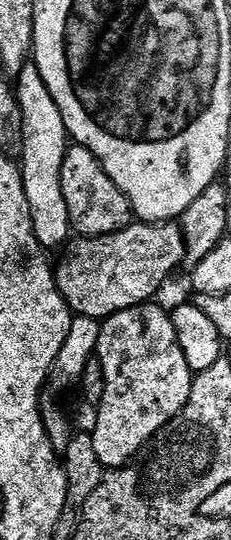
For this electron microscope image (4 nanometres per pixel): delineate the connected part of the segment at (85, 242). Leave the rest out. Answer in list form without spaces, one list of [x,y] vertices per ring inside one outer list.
[[[138,220],[115,234],[99,238],[79,237],[77,241],[65,251],[67,254],[56,262],[56,277],[58,291],[70,305],[71,311],[84,318],[105,320],[111,318],[116,312],[124,312],[124,308],[140,306],[144,302],[151,301],[155,297],[153,294],[169,280],[170,273],[178,265],[180,267],[183,265],[186,257],[186,241],[182,235],[182,227],[174,222]]]

